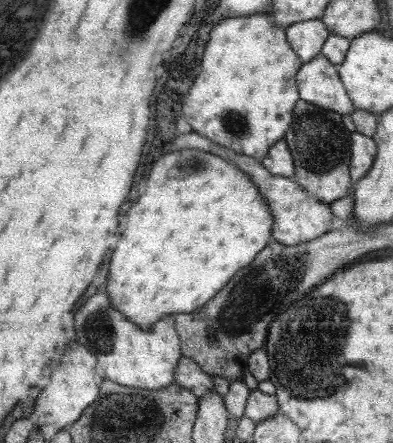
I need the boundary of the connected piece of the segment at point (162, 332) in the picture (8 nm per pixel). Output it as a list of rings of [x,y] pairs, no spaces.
[[[104,292],[88,298],[76,312],[76,340],[99,358],[99,373],[132,388],[158,390],[175,382],[175,370],[183,356],[178,331],[174,314],[162,317],[145,331],[118,312]]]

